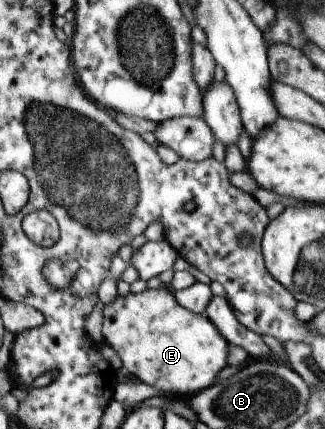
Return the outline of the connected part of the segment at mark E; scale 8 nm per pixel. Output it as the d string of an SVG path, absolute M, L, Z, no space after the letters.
M145 289L142 293L127 293L125 297L117 296L113 303L103 305L103 321L101 321L101 335L104 344L117 353L121 361L121 370L140 383L154 387L159 391L168 391L176 396L188 398L205 387L217 385L216 376L227 366L227 355L230 344L221 337L204 314L197 315L187 311L175 301L169 289Z

